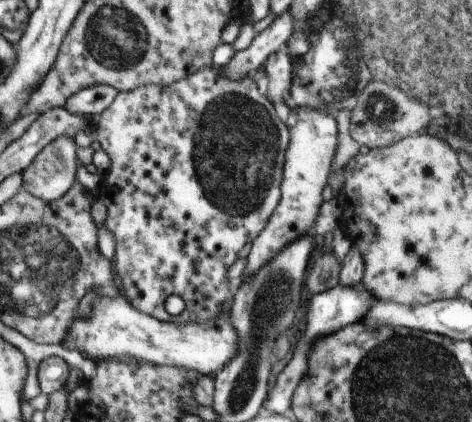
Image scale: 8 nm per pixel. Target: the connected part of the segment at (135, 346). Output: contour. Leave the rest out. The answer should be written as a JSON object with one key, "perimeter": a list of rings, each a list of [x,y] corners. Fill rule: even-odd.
{"perimeter":[[[121,293],[108,297],[94,297],[91,301],[91,316],[89,318],[76,317],[71,319],[66,335],[60,345],[67,350],[77,350],[85,353],[89,359],[116,359],[119,357],[133,357],[140,361],[147,361],[155,365],[171,365],[199,371],[201,375],[217,373],[234,354],[238,352],[238,334],[226,318],[219,318],[215,322],[186,323],[178,325],[159,321],[143,314],[126,301]]]}

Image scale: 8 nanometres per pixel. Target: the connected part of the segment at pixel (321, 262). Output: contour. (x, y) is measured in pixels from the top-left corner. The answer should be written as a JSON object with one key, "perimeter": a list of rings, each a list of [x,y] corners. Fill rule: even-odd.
{"perimeter":[[[332,253],[323,254],[311,263],[307,277],[304,278],[307,290],[314,295],[332,289],[338,284],[339,271],[340,263]]]}

